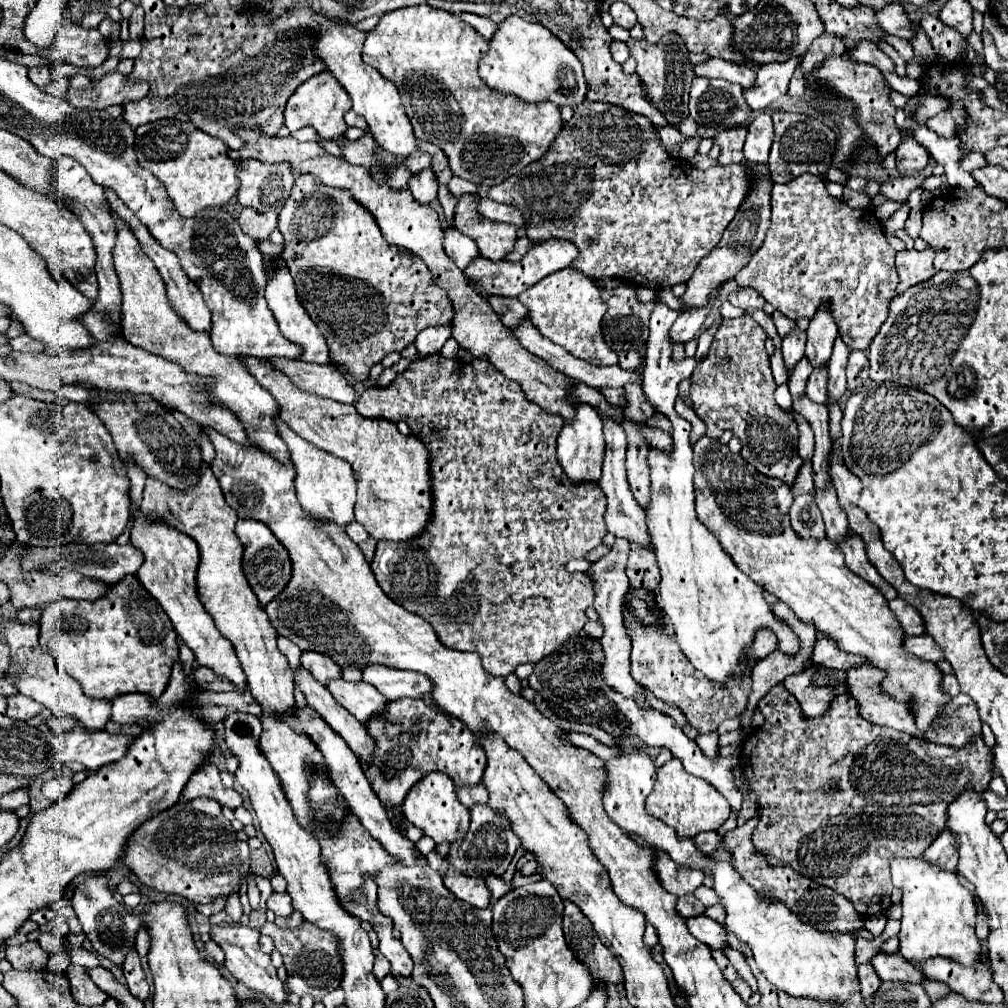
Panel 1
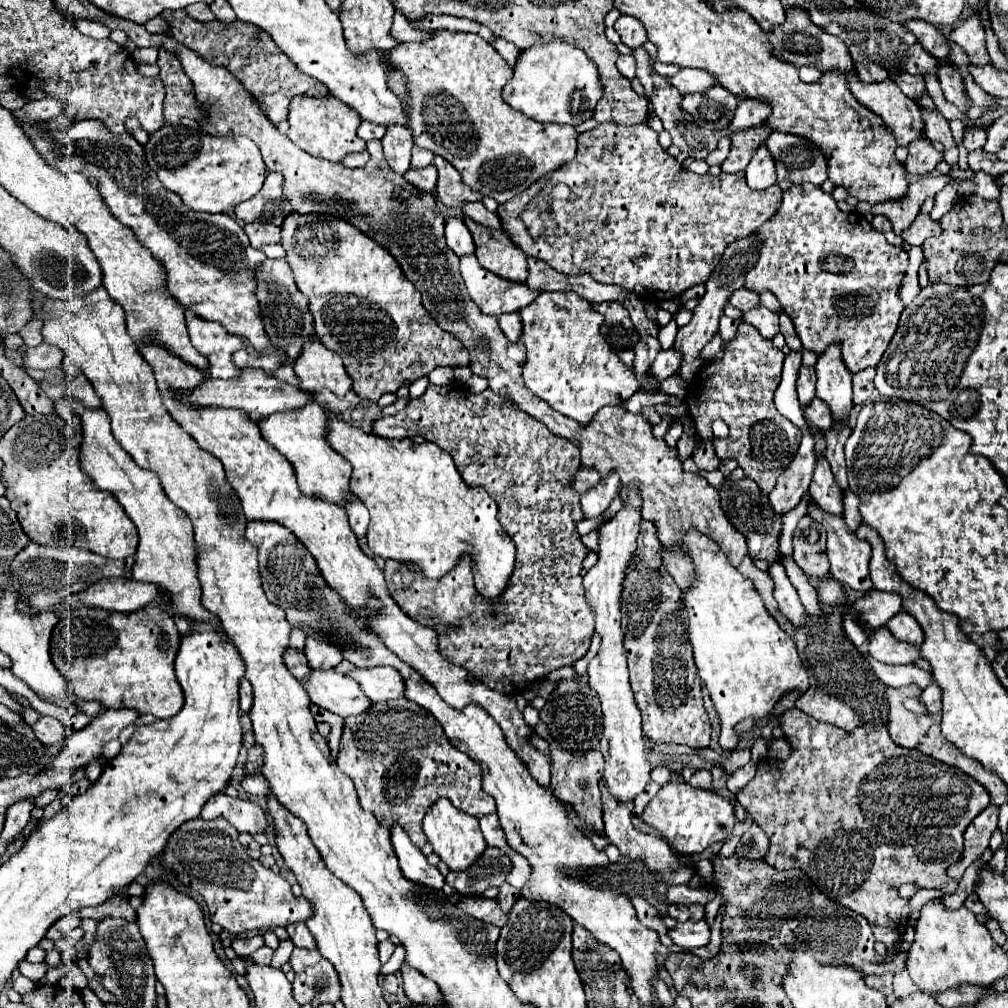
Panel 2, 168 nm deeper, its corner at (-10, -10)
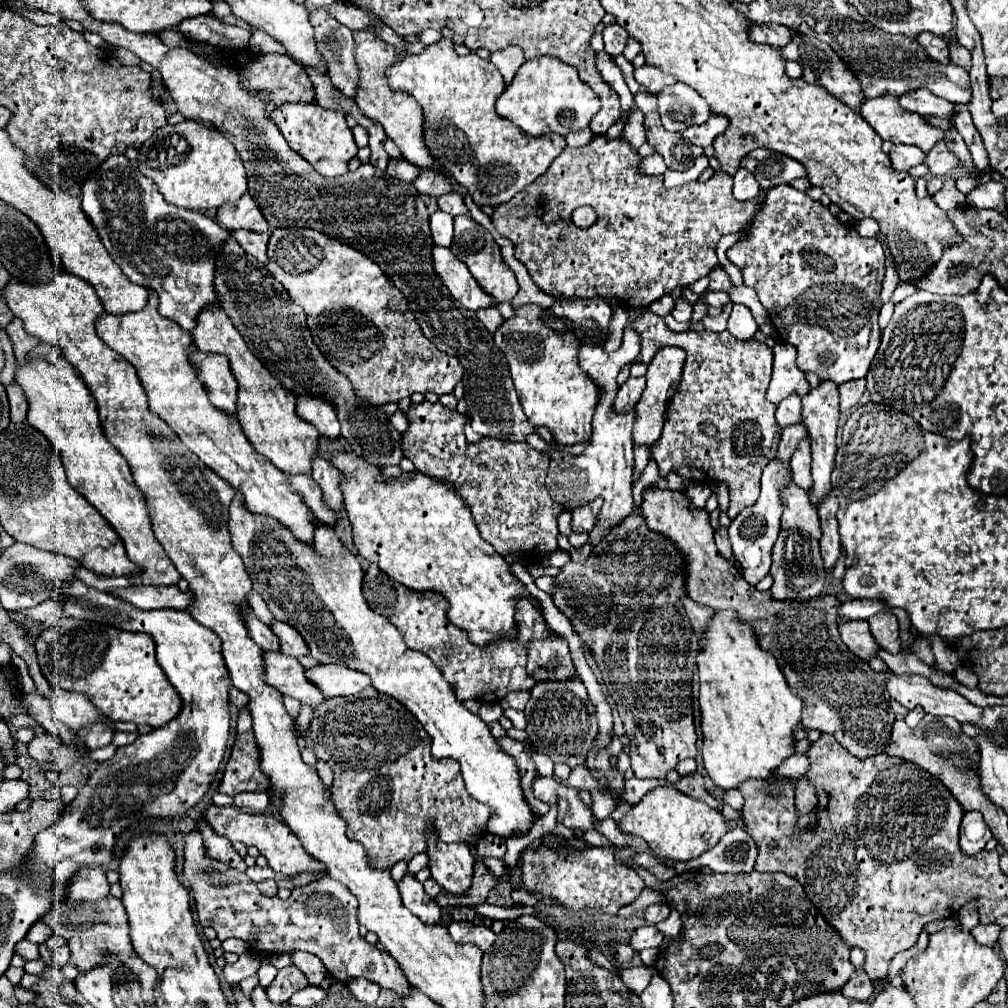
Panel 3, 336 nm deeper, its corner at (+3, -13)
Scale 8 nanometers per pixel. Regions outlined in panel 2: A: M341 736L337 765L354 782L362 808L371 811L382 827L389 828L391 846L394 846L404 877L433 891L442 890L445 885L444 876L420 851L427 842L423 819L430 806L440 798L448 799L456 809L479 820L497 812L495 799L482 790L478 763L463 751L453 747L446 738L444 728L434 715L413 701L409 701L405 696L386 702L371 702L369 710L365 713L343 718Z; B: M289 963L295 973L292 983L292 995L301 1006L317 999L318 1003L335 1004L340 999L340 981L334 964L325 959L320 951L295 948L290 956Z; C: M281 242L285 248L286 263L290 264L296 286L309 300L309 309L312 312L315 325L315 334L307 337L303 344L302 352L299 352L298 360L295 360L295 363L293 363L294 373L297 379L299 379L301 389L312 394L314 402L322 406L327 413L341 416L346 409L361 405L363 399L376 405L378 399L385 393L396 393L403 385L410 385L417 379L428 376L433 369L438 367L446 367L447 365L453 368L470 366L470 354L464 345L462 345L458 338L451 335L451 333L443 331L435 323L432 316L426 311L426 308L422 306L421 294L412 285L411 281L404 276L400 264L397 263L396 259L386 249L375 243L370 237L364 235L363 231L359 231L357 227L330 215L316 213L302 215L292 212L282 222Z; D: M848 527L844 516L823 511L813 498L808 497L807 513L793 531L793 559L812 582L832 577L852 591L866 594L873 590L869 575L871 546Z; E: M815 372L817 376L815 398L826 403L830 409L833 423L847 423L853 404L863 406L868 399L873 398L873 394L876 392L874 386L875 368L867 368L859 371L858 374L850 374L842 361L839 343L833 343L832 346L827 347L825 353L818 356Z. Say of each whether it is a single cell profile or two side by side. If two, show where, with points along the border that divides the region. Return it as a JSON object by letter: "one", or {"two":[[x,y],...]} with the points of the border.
{"A":{"two":[[389,828],[394,823],[397,823],[409,839],[419,848]]},"B":"one","C":{"two":[[315,333],[330,350],[333,350],[341,358],[353,390],[362,399]]},"D":{"two":[[806,515],[817,520],[825,531],[826,555],[831,576]]},"E":{"two":[[853,374],[852,389],[853,403]]}}

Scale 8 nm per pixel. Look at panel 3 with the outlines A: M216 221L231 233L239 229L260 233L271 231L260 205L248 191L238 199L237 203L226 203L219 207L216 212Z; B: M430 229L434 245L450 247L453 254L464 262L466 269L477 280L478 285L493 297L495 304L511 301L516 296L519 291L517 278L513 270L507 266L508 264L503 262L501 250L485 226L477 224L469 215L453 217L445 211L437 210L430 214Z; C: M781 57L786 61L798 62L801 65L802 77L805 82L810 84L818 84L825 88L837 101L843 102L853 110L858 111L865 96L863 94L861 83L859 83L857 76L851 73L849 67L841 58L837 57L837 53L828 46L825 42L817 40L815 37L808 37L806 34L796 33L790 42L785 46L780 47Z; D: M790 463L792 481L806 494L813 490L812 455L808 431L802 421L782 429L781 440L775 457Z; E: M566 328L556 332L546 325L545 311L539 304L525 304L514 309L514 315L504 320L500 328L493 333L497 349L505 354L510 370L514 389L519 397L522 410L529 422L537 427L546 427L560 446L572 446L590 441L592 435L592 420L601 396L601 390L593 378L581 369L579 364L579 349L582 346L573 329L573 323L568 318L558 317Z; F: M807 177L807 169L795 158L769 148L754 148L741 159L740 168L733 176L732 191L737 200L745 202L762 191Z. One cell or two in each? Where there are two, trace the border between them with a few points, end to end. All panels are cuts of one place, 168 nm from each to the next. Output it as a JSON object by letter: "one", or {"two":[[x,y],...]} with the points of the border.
{"A":"one","B":{"two":[[454,217],[453,237],[450,247]]},"C":"one","D":{"two":[[807,437],[796,446],[789,461]]},"E":"one","F":{"two":[[740,167],[743,166],[750,172],[761,191]]}}

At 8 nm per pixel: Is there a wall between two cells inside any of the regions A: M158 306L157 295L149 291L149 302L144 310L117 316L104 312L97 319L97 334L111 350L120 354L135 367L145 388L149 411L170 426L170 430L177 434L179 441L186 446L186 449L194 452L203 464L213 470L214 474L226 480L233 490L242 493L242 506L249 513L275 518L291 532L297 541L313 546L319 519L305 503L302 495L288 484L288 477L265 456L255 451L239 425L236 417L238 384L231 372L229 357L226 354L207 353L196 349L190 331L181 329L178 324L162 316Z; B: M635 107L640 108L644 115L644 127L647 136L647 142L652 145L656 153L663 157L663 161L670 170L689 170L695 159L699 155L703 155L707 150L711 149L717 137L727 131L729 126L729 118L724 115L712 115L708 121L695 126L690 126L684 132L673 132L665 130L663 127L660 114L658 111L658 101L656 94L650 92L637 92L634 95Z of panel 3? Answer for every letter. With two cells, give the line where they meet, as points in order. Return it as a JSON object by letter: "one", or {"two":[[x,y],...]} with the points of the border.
{"A":{"two":[[195,348],[187,354],[187,358],[208,399],[215,406],[235,415]]},"B":{"two":[[682,133],[681,135],[686,140],[705,151]]}}

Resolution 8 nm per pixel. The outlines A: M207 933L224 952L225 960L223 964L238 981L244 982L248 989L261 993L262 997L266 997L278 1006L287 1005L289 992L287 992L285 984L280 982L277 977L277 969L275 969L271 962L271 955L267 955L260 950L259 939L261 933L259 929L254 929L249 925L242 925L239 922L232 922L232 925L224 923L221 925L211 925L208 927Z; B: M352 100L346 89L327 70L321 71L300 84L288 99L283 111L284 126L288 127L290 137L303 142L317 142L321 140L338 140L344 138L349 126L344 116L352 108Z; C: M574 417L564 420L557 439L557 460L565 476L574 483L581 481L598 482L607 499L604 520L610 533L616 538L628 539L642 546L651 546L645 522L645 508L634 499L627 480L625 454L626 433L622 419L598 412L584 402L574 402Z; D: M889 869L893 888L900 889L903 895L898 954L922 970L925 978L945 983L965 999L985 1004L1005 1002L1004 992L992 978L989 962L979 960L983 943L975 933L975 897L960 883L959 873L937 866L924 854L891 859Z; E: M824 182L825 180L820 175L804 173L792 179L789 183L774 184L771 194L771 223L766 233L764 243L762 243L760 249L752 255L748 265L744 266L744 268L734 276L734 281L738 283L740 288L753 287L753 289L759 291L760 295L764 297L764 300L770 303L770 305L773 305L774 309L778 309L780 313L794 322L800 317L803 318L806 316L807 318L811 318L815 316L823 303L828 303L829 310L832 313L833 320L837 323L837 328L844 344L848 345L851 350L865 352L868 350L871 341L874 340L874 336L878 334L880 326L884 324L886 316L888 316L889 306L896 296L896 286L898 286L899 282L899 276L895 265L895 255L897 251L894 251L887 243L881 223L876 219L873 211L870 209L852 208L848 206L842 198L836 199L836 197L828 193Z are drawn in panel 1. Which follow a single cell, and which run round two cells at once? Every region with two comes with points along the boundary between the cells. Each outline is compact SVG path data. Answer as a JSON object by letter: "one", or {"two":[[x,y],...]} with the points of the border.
{"A":"one","B":{"two":[[291,132],[304,126],[311,126],[322,139]]},"C":{"two":[[599,412],[604,453],[600,476],[597,481]]},"D":{"two":[[978,960],[968,966],[964,966],[947,956],[936,955],[914,963]]},"E":"one"}

